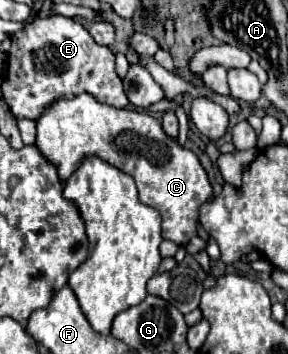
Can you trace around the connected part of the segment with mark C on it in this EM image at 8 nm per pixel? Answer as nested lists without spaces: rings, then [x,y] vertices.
[[[82,93],[74,99],[60,99],[50,105],[42,119],[38,119],[36,127],[36,147],[42,157],[56,167],[60,181],[68,181],[86,157],[100,157],[112,167],[118,167],[134,177],[138,199],[160,211],[162,239],[184,247],[196,235],[198,209],[212,195],[208,175],[194,151],[168,137],[160,121],[156,121],[150,113],[138,109],[116,109]]]

